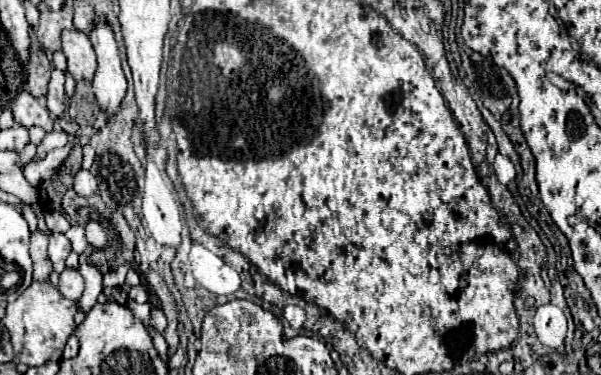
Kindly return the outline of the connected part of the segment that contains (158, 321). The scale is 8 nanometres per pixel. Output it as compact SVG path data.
M154 308L154 310L152 310L150 324L152 324L152 328L154 328L154 330L158 330L160 334L166 330L166 316L164 316L164 312L162 312L160 308Z

